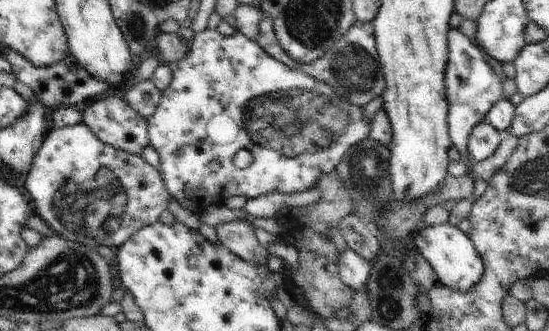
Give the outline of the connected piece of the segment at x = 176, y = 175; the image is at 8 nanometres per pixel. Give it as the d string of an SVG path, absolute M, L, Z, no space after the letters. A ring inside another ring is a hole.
M206 29L204 32L197 33L190 52L186 58L173 62L168 65L172 73L171 84L166 90L162 91L160 104L153 116L148 119L148 138L149 145L159 154L160 169L159 172L164 179L165 187L180 205L185 209L193 212L193 214L201 215L206 212L209 206L221 204L232 196L245 196L246 199L257 198L257 196L265 196L271 192L283 192L284 194L296 194L299 192L308 192L313 186L329 172L334 172L335 168L341 163L345 152L351 146L357 146L361 140L370 137L370 129L372 126L371 118L365 120L363 115L363 107L354 107L349 99L334 93L334 89L325 82L317 81L311 76L303 72L294 70L286 66L283 62L276 60L265 53L257 42L250 40L246 35L237 31L237 34L231 37L225 37L216 30ZM239 150L248 150L253 155L253 163L247 168L237 168L233 164L233 158Z

